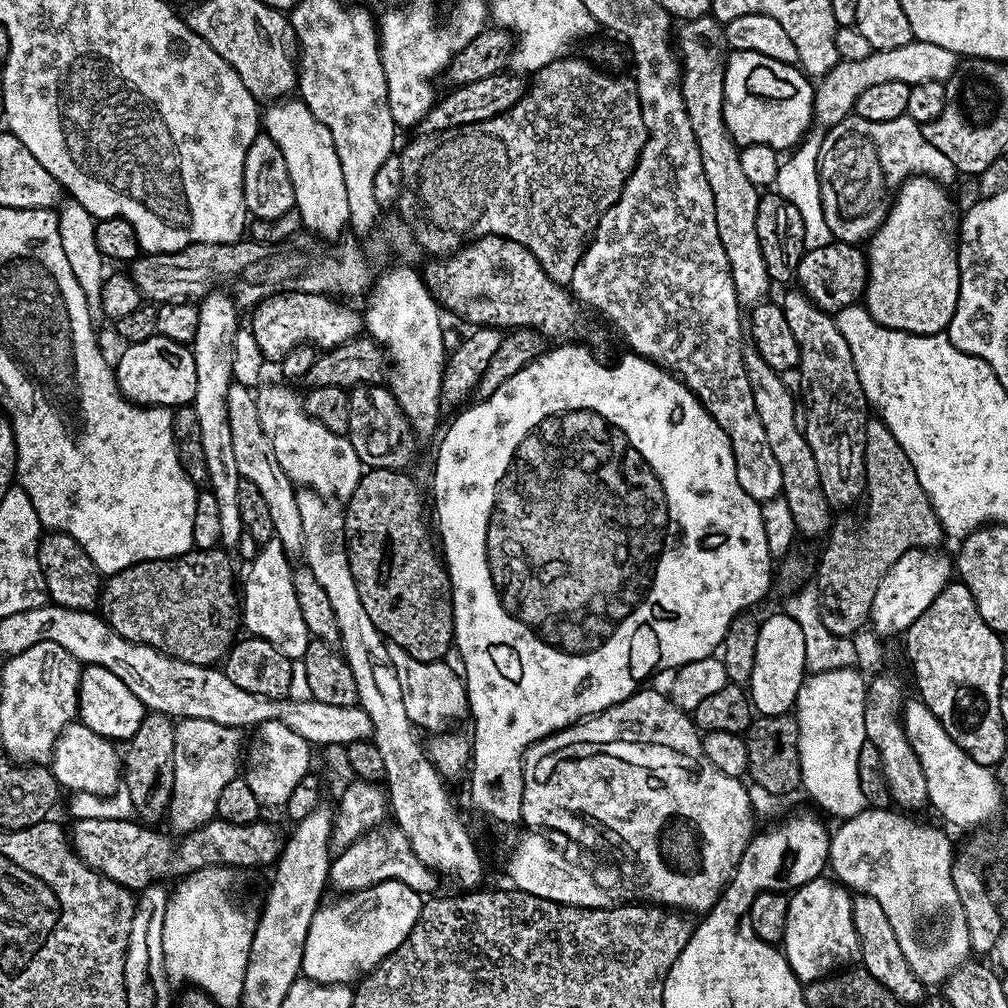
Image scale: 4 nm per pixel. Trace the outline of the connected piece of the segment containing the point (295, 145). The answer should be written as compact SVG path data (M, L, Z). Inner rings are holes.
M281 98L269 103L262 112L262 128L277 143L285 158L286 170L289 171L290 182L293 183L295 209L301 214L303 227L309 233L320 237L321 241L333 242L349 227L348 207L346 206L346 182L342 182L342 162L338 162L338 154L332 145L330 130L310 114L303 100L299 98Z

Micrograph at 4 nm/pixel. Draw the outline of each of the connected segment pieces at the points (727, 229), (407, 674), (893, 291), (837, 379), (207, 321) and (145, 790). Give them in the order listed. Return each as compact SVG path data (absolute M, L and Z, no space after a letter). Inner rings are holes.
M709 14L696 20L681 23L678 28L678 55L682 61L680 73L680 89L686 102L686 112L690 118L690 126L694 126L694 134L698 142L698 150L702 154L702 166L706 170L706 182L710 182L710 190L714 194L714 214L718 222L718 238L722 238L722 250L726 250L726 258L730 266L730 274L734 278L734 290L741 309L751 310L765 299L770 289L770 281L766 274L766 262L762 262L762 246L758 242L758 202L761 193L756 185L746 178L740 161L740 148L732 140L723 118L723 78L726 57L726 45L721 21Z
M394 643L388 644L388 653L390 654L390 662L394 662L394 674L398 674L398 686L402 686L402 702L406 706L406 714L412 719L413 725L422 727L428 731L428 734L439 734L452 724L455 720L460 720L469 715L468 710L468 689L464 687L464 682L459 671L456 672L444 660L419 660L410 654L406 654L406 650L402 650L402 646Z
M928 176L908 177L896 193L888 217L866 244L868 289L862 300L869 314L882 327L909 332L912 336L939 336L947 329L958 306L960 267L956 249L960 239L960 222L956 201L945 185Z
M793 290L782 299L782 307L786 314L786 322L794 339L798 341L800 355L799 391L802 396L802 427L804 437L814 454L814 462L818 466L818 479L822 481L822 494L826 494L826 502L834 510L848 510L851 504L859 505L864 500L866 486L866 466L864 451L866 450L866 422L870 419L870 405L862 390L862 382L858 382L858 370L854 366L854 354L850 354L850 346L846 346L846 338L842 338L842 330L838 330L833 313L823 312L805 292Z
M220 290L209 292L199 301L198 307L198 334L194 334L190 345L194 354L194 366L198 370L198 386L190 407L198 414L206 484L214 498L218 498L218 515L222 521L220 544L225 549L236 550L240 547L240 537L245 535L245 530L242 526L242 513L238 511L238 482L242 477L238 462L234 459L234 441L230 435L228 391L234 382L234 340L242 330L241 313L235 299Z
M148 712L142 726L138 726L138 734L134 734L126 741L122 752L122 786L130 794L132 811L135 819L140 822L154 822L165 815L168 805L172 801L172 787L174 786L174 742L176 741L176 724L173 717L164 716L161 712Z

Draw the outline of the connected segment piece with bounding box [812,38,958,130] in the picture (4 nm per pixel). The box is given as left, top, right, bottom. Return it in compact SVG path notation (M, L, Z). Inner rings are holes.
M911 40L906 46L900 46L898 50L873 50L866 58L857 60L841 60L835 64L815 85L815 96L813 98L812 115L815 123L821 124L821 129L827 130L842 122L847 116L853 115L858 98L864 91L870 90L870 86L878 86L881 82L906 82L907 84L917 84L918 82L947 82L957 75L958 57L955 52L946 50L946 46L934 46L934 42L925 40Z

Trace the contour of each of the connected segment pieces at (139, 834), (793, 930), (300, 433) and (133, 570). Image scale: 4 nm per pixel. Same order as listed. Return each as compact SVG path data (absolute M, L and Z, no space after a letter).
M92 816L89 820L80 820L73 828L70 828L70 843L74 851L84 859L95 872L100 872L106 878L110 878L133 892L141 892L148 884L164 880L166 876L179 873L180 867L175 860L174 842L162 832L156 832L150 826L138 823L133 819L99 820Z
M821 878L818 880L811 880L806 882L802 887L795 889L788 896L788 909L786 910L786 934L782 941L782 951L784 957L788 959L788 965L792 973L799 978L801 982L811 982L813 980L822 980L833 974L839 973L841 970L848 970L859 961L860 958L860 943L858 942L858 934L854 930L854 914L852 913L852 896L849 889L845 888L843 884L837 882L832 878Z
M265 383L255 393L258 422L262 422L262 430L266 438L270 438L270 446L274 446L278 466L282 466L284 473L300 488L312 488L319 496L347 502L366 471L354 446L350 446L347 436L334 434L334 430L326 430L322 422L310 418L303 399L295 396L287 383L279 383Z
M223 547L202 548L174 556L170 560L138 562L121 572L111 573L100 590L99 615L122 638L165 652L191 664L215 665L228 655L238 632L238 576Z

